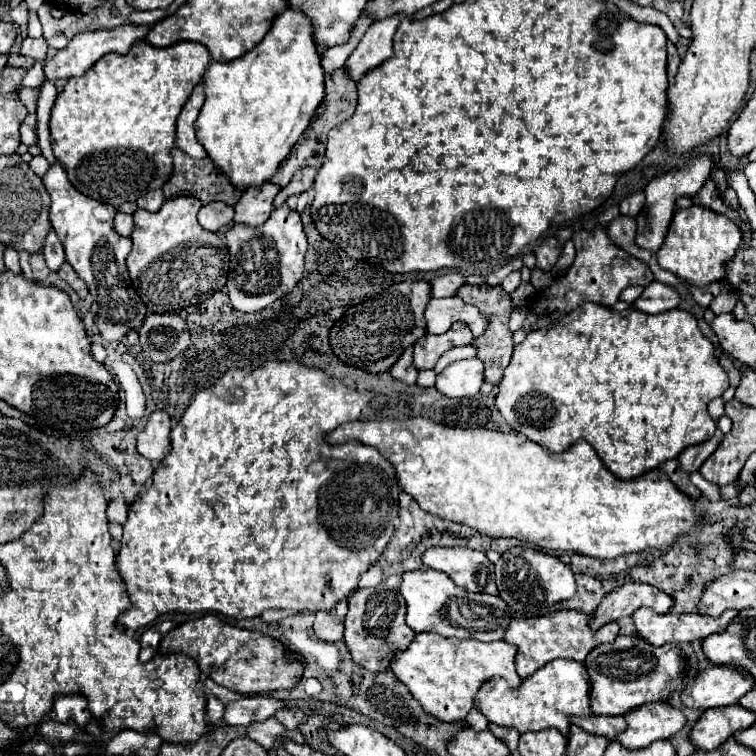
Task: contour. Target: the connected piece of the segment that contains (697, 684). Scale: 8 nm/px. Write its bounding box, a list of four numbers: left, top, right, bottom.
[683,666,755,710]

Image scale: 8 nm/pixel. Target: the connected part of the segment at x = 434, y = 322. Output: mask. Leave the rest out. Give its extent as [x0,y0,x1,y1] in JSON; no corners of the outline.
[425,296,487,338]

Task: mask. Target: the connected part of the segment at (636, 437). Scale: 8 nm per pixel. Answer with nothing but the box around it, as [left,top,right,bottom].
[495,302,729,480]

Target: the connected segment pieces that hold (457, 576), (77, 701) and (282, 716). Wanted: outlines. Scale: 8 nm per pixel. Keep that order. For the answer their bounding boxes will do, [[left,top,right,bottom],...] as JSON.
[[423,546,497,594],[47,694,91,728],[275,708,307,728]]

